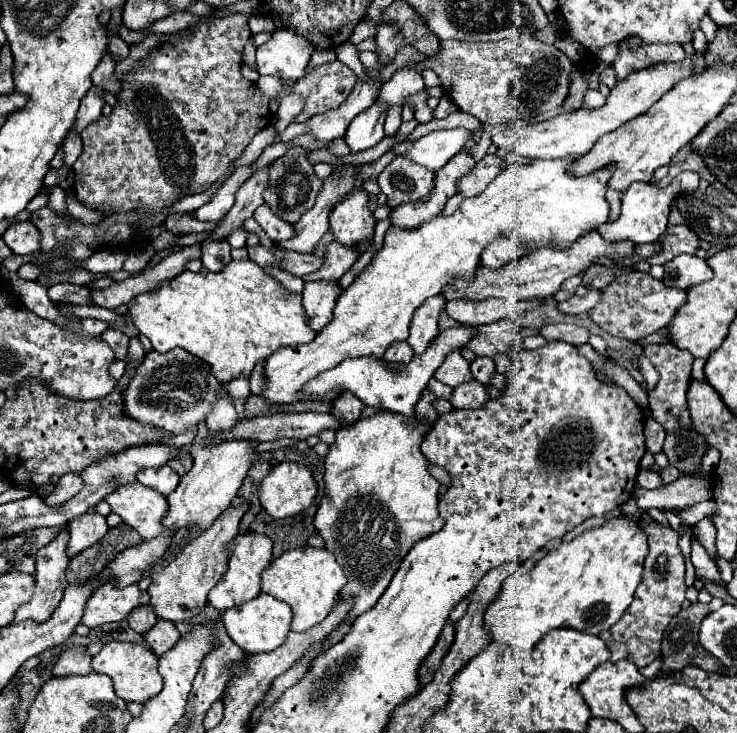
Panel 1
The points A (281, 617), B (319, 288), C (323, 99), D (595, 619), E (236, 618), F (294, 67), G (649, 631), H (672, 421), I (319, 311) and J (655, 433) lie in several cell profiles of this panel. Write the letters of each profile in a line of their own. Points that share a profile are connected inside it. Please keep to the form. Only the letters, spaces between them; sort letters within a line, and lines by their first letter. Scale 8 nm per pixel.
A E
B I
C
D
F
G
H
J

